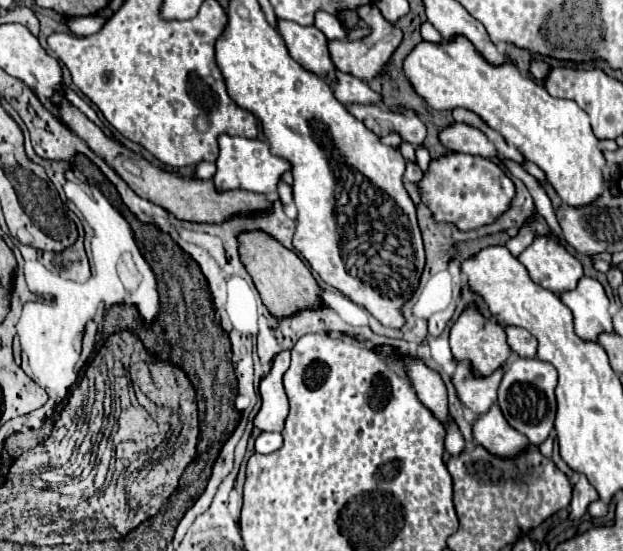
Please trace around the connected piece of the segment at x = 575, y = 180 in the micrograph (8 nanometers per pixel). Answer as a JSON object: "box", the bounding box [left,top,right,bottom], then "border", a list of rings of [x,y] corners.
{"box":[403,37,607,205],"border":[[[457,37],[443,45],[419,43],[405,59],[403,67],[415,91],[433,109],[469,109],[491,129],[501,133],[509,145],[517,147],[527,161],[533,161],[545,173],[549,185],[565,205],[591,205],[605,191],[603,167],[607,161],[593,135],[589,115],[575,101],[551,97],[545,87],[523,77],[511,61],[493,67],[467,39]]]}

